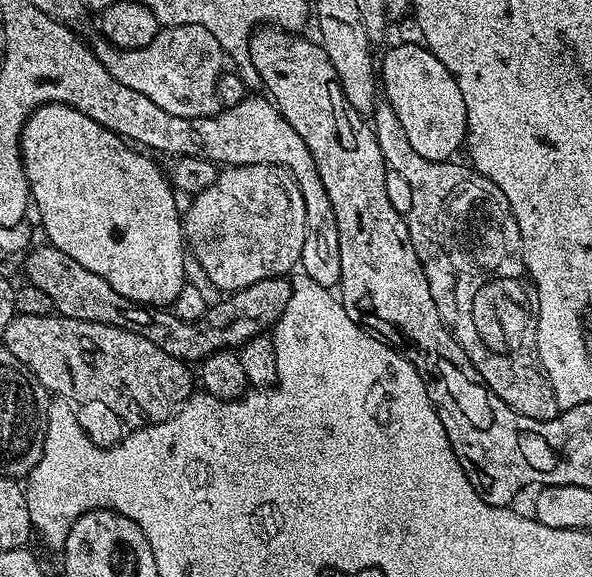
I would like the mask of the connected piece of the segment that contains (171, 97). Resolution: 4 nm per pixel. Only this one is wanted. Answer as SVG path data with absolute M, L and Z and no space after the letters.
M183 24L177 28L161 27L160 33L141 48L116 48L103 38L91 41L90 47L102 66L106 66L106 70L110 70L122 86L130 86L130 90L146 94L146 98L162 106L166 114L178 114L178 118L202 118L216 115L222 107L216 83L225 67L226 57L218 38L214 38L206 26Z

